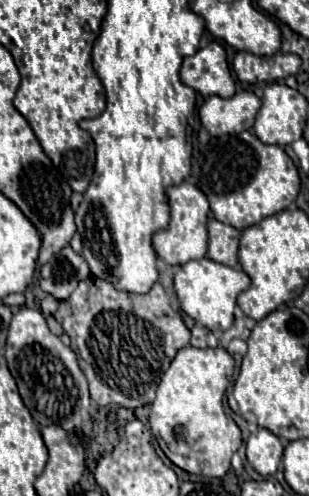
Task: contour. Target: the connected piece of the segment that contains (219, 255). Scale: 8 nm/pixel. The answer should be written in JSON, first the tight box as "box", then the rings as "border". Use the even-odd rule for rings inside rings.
{"box":[208,218,240,268],"border":[[[214,218],[208,220],[208,258],[230,268],[240,268],[238,262],[238,246],[240,246],[240,232],[224,222]]]}

